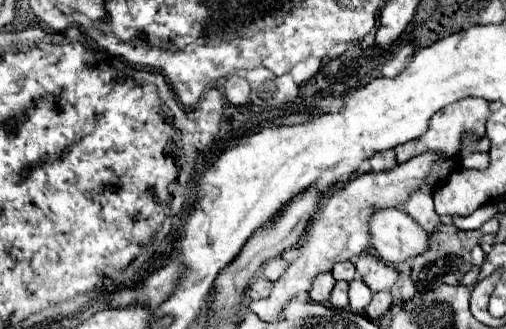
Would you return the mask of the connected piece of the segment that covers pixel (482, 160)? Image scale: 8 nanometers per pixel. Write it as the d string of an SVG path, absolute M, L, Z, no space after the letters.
M468 154L468 156L464 156L462 158L462 166L466 166L466 168L486 168L490 164L490 156L488 154Z

